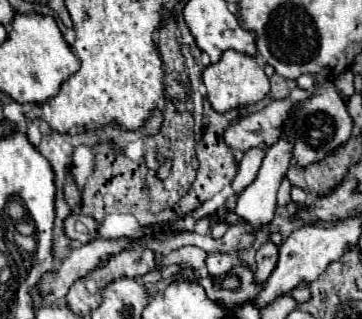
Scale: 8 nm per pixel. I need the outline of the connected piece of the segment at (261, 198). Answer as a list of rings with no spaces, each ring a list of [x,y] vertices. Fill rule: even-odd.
[[[285,130],[281,134],[281,140],[275,146],[271,146],[271,150],[267,150],[255,180],[239,194],[239,200],[237,200],[237,206],[235,206],[235,214],[245,224],[249,224],[251,230],[261,230],[263,226],[273,222],[275,208],[277,208],[277,198],[275,198],[277,196],[277,188],[279,188],[281,180],[285,178],[289,166],[291,166],[291,130]]]

